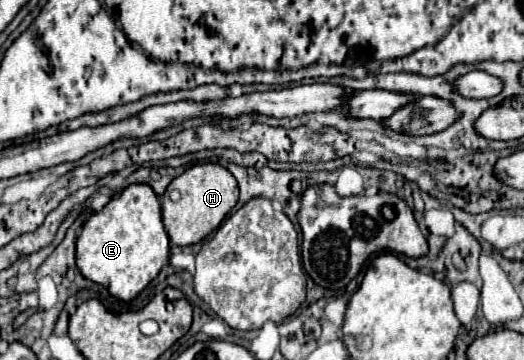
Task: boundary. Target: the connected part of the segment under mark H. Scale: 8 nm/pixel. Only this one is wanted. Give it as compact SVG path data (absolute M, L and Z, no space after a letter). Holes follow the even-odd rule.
M204 163L204 165L194 165L194 167L186 169L182 175L178 175L168 185L166 193L160 197L164 227L166 227L166 233L170 237L170 243L172 245L194 245L194 243L202 241L204 237L208 237L212 231L218 229L218 225L234 209L236 201L238 201L236 179L222 165ZM174 189L180 191L178 201L172 201L168 197L168 193Z

